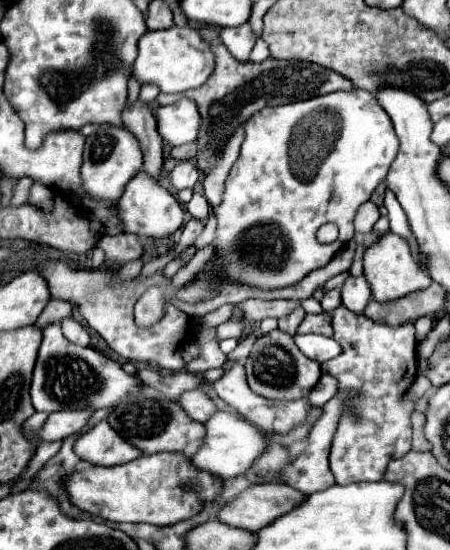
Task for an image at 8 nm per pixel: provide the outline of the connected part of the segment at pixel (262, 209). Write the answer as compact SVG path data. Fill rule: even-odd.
M359 87L297 101L297 105L287 103L279 107L265 107L257 111L243 129L245 141L241 145L241 155L227 177L223 203L213 209L217 215L217 263L211 271L203 273L193 285L189 285L189 289L181 289L181 293L177 293L181 301L205 301L205 297L209 297L209 281L213 281L213 277L221 277L221 269L227 269L229 277L249 281L249 285L257 285L259 289L281 289L285 285L295 285L307 273L325 267L353 237L353 233L339 233L335 243L319 245L315 233L305 233L305 207L307 211L313 211L315 219L323 225L327 221L337 223L355 217L357 207L369 201L377 185L385 181L399 151L399 139L389 115L377 103L373 93ZM305 167L317 167L313 169L307 185Z

